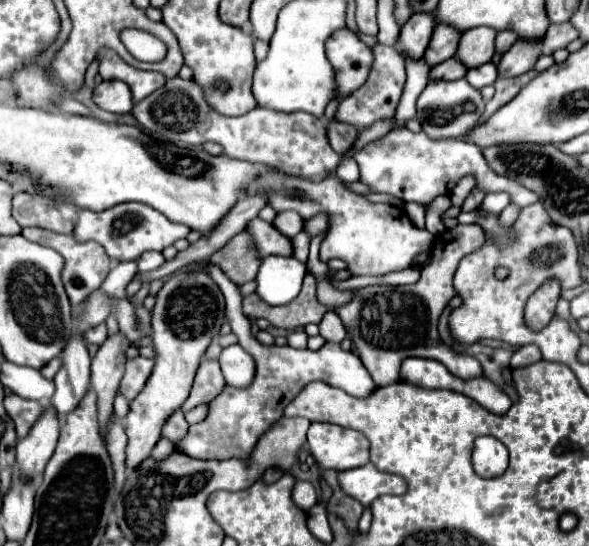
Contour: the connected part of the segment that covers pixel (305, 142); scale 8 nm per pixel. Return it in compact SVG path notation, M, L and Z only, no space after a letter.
M167 79L161 89L135 103L131 113L139 127L149 135L157 135L155 139L159 141L175 145L203 145L207 141L221 143L229 157L277 167L285 175L325 179L335 173L335 167L341 161L341 157L329 147L325 121L319 117L309 113L279 113L261 107L239 117L225 117L209 107L205 91L193 79Z

